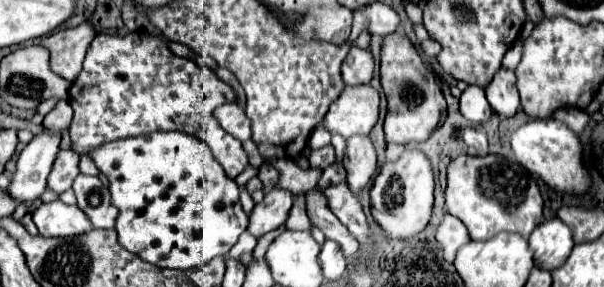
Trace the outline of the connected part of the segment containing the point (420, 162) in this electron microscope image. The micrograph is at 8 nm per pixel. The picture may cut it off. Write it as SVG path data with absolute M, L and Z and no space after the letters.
M406 149L398 159L380 167L370 191L372 215L380 227L396 239L408 239L420 233L432 215L434 203L434 171L430 159L418 149Z

